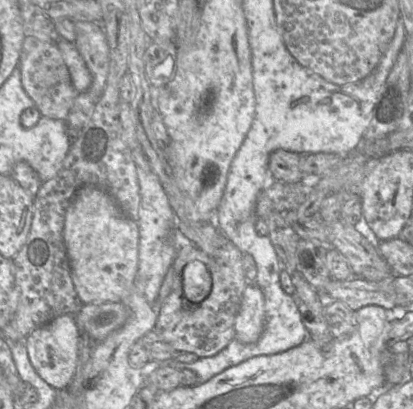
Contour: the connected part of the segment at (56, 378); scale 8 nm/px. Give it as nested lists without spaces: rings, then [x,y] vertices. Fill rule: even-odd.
[[[60,315],[29,333],[24,344],[36,373],[55,390],[66,389],[74,378],[79,348],[79,326],[75,315]]]

